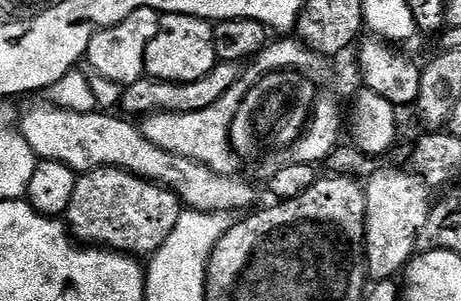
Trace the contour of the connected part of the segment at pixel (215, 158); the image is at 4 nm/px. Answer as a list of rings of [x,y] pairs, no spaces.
[[[239,78],[235,82],[235,86],[231,86],[231,90],[227,90],[227,94],[223,94],[223,98],[219,98],[219,102],[215,102],[203,110],[150,112],[140,121],[141,133],[168,152],[175,152],[185,158],[199,161],[224,176],[237,176],[239,157],[233,150],[233,143],[229,140],[229,135],[235,114],[239,114],[241,103],[245,101],[246,94],[253,89],[253,86],[252,79]]]

